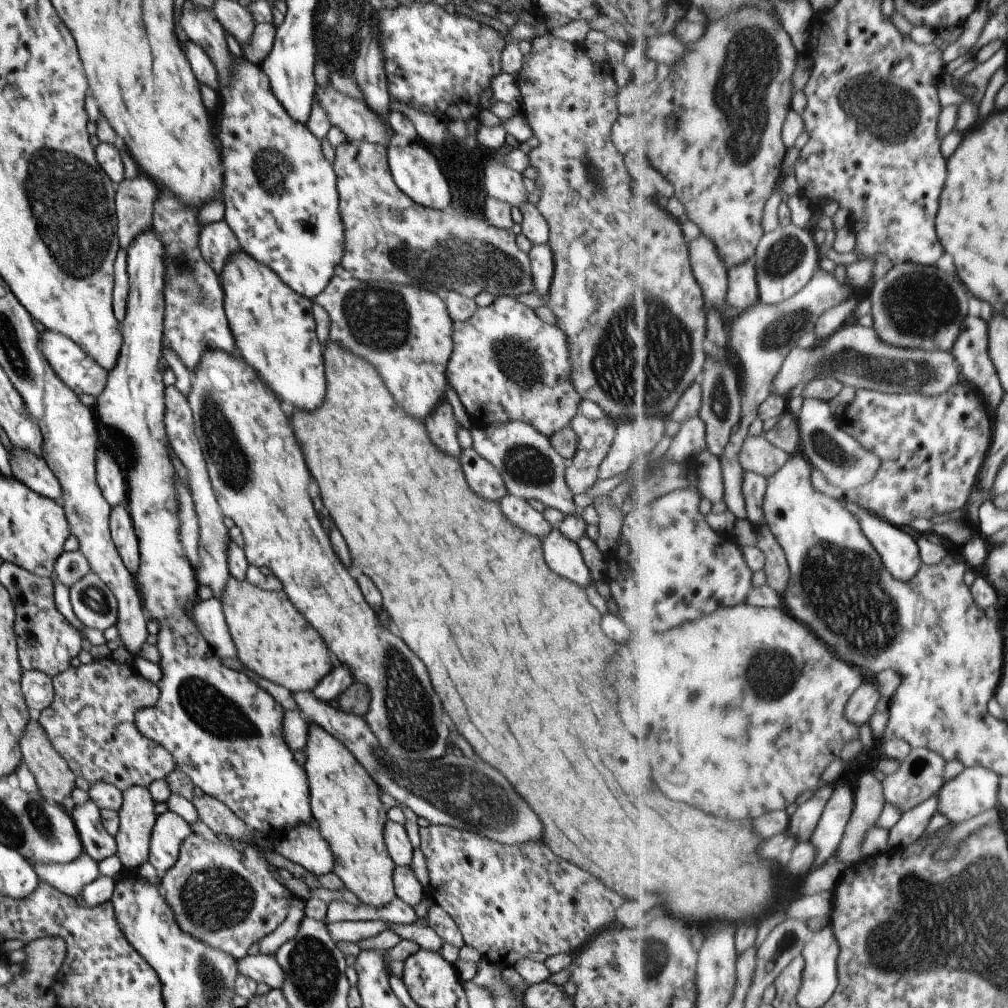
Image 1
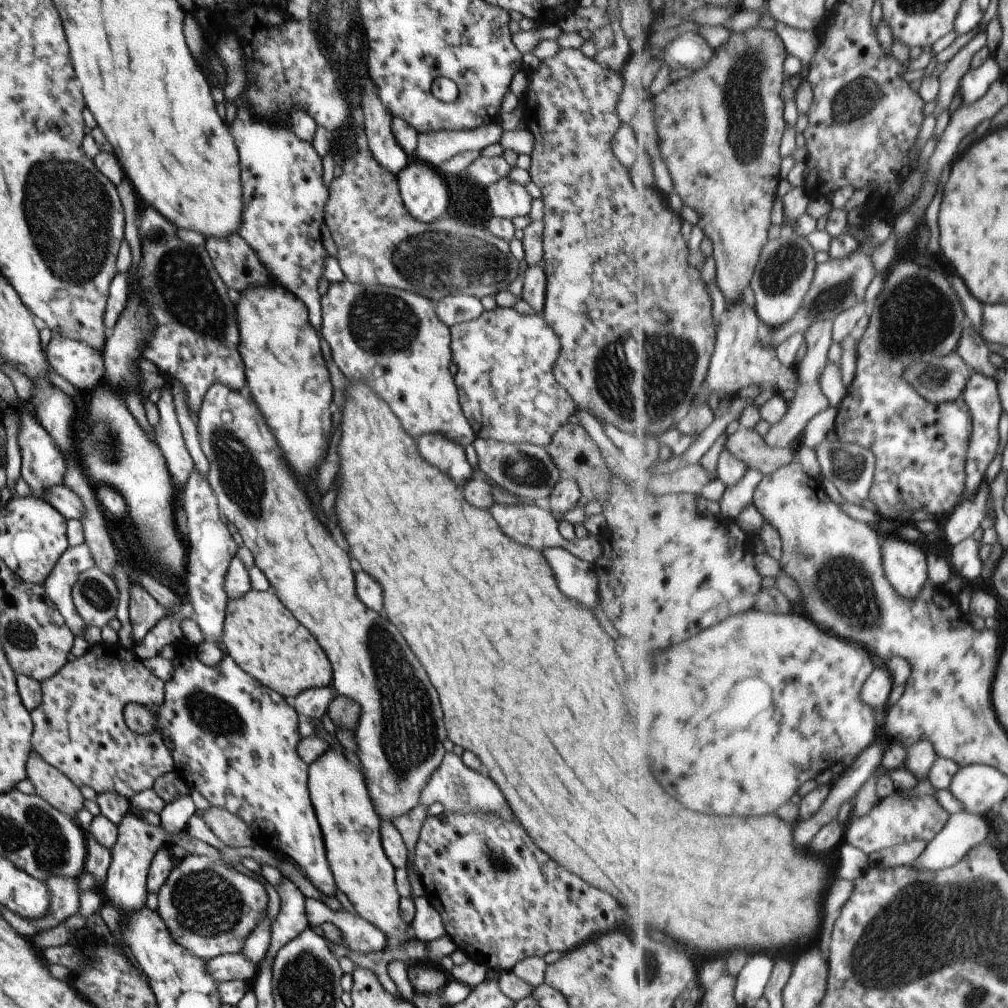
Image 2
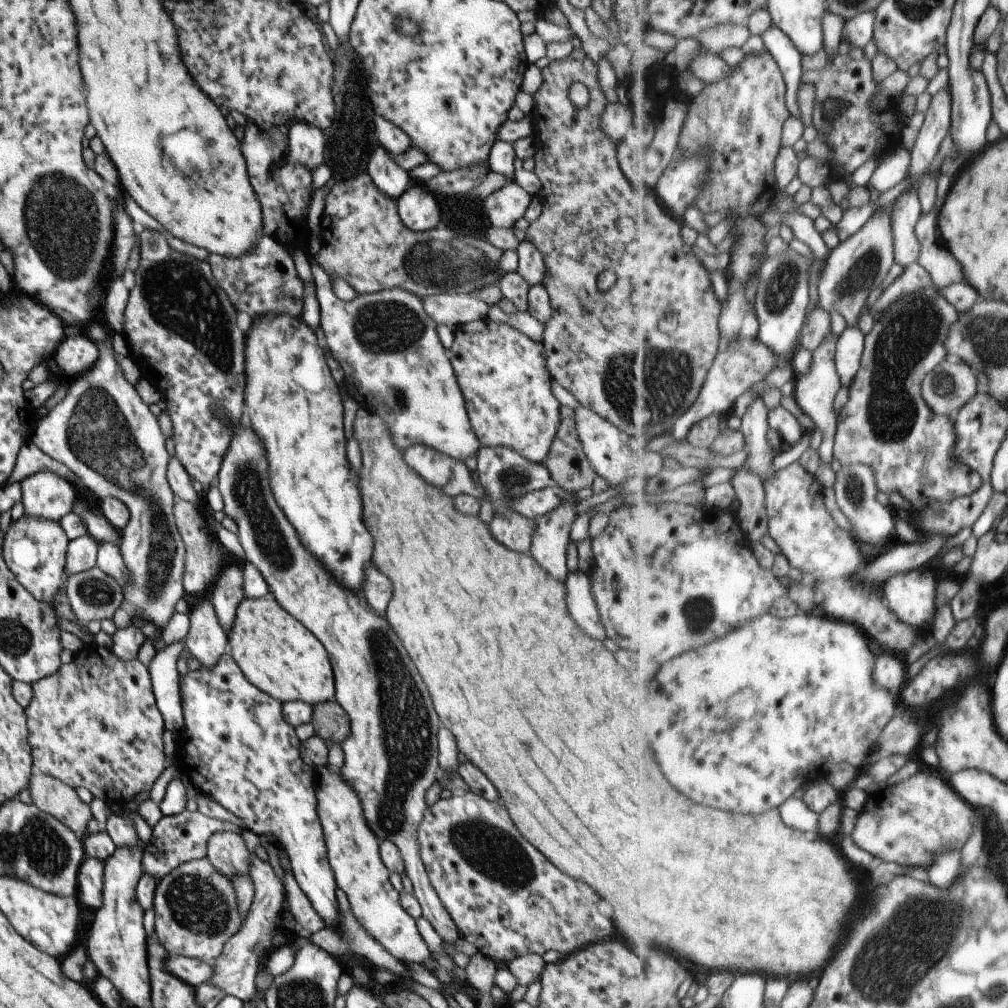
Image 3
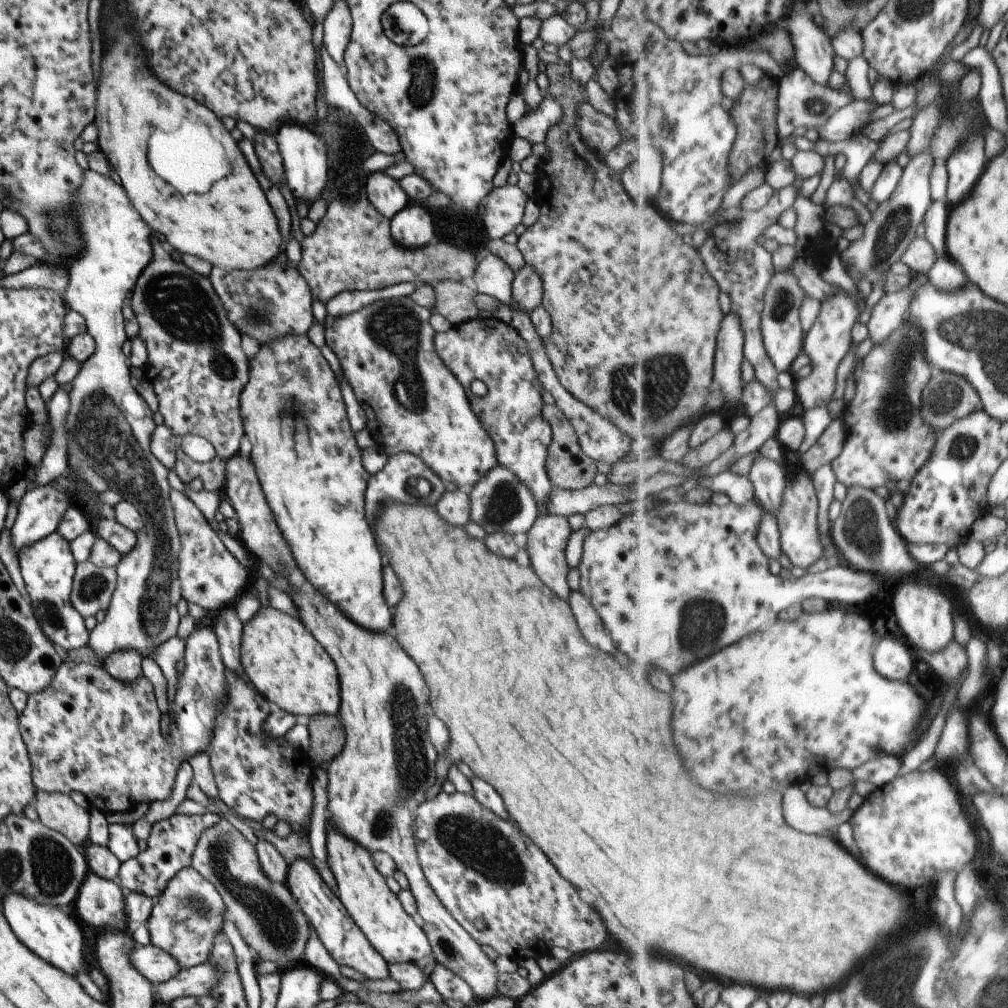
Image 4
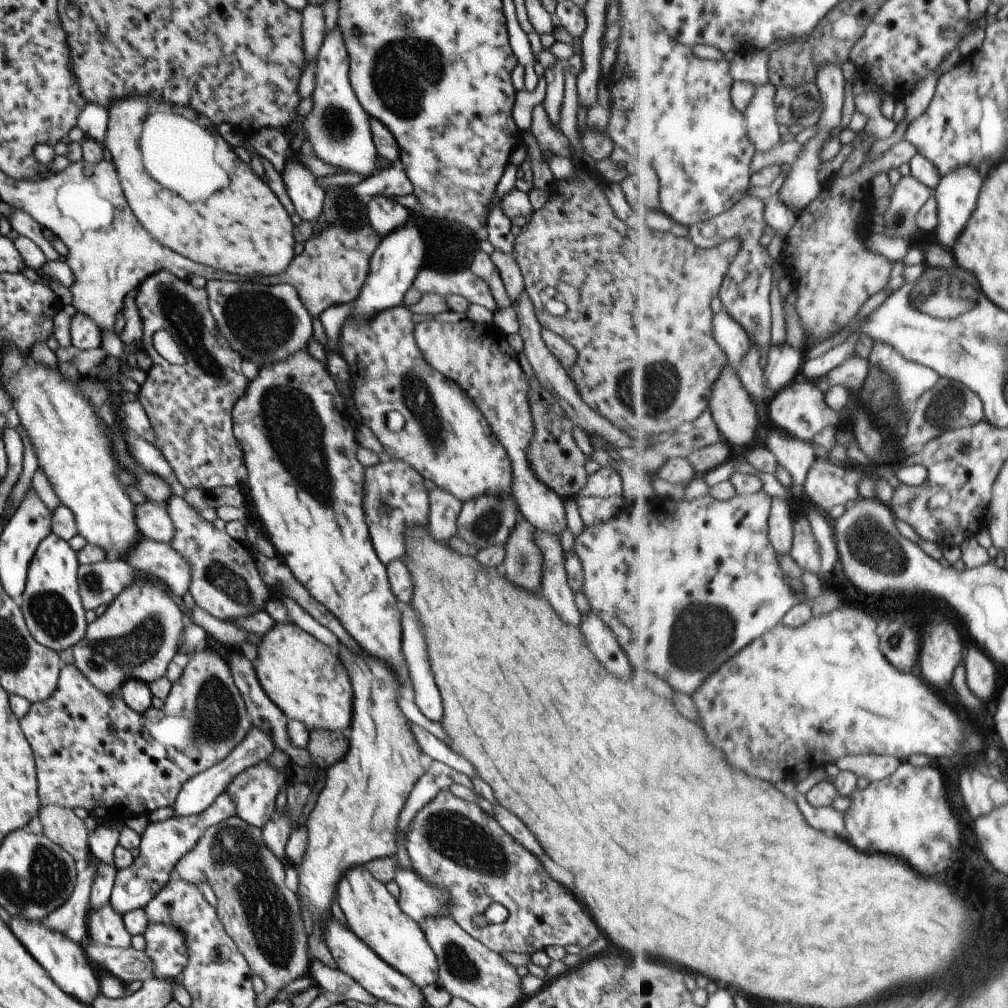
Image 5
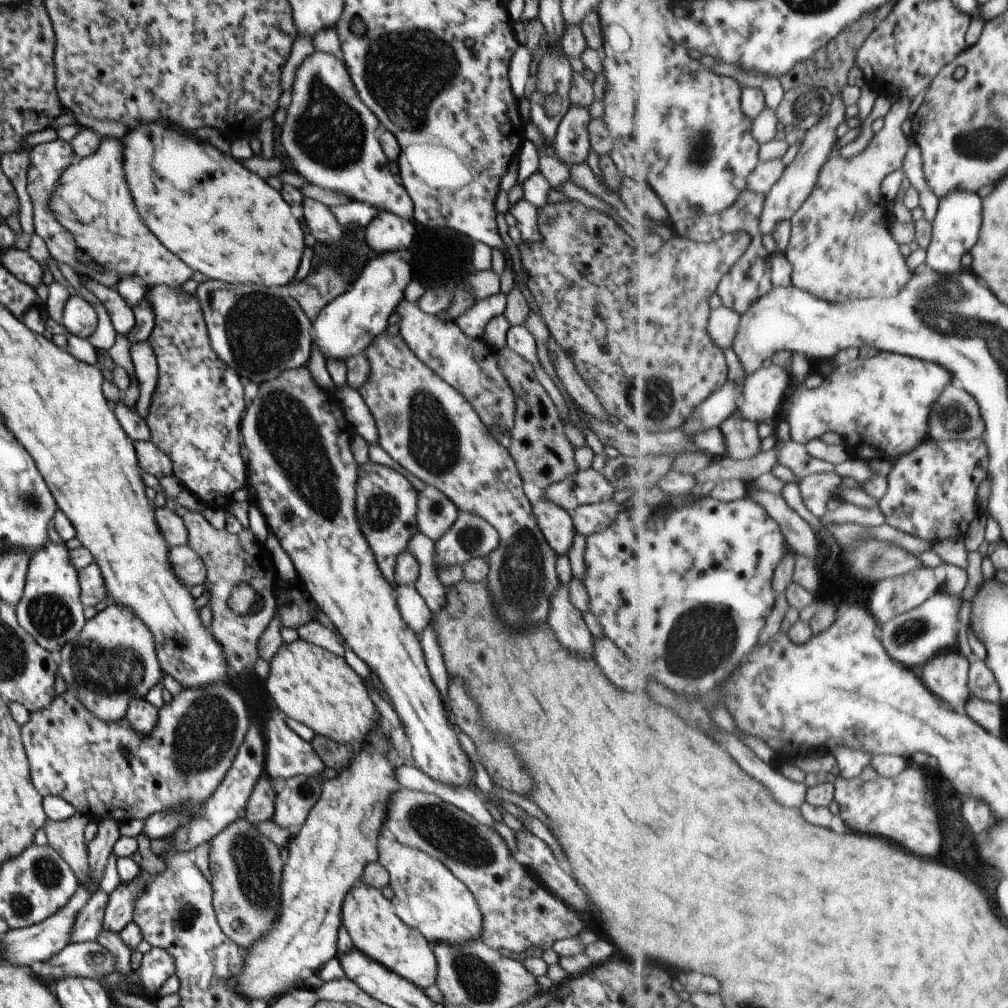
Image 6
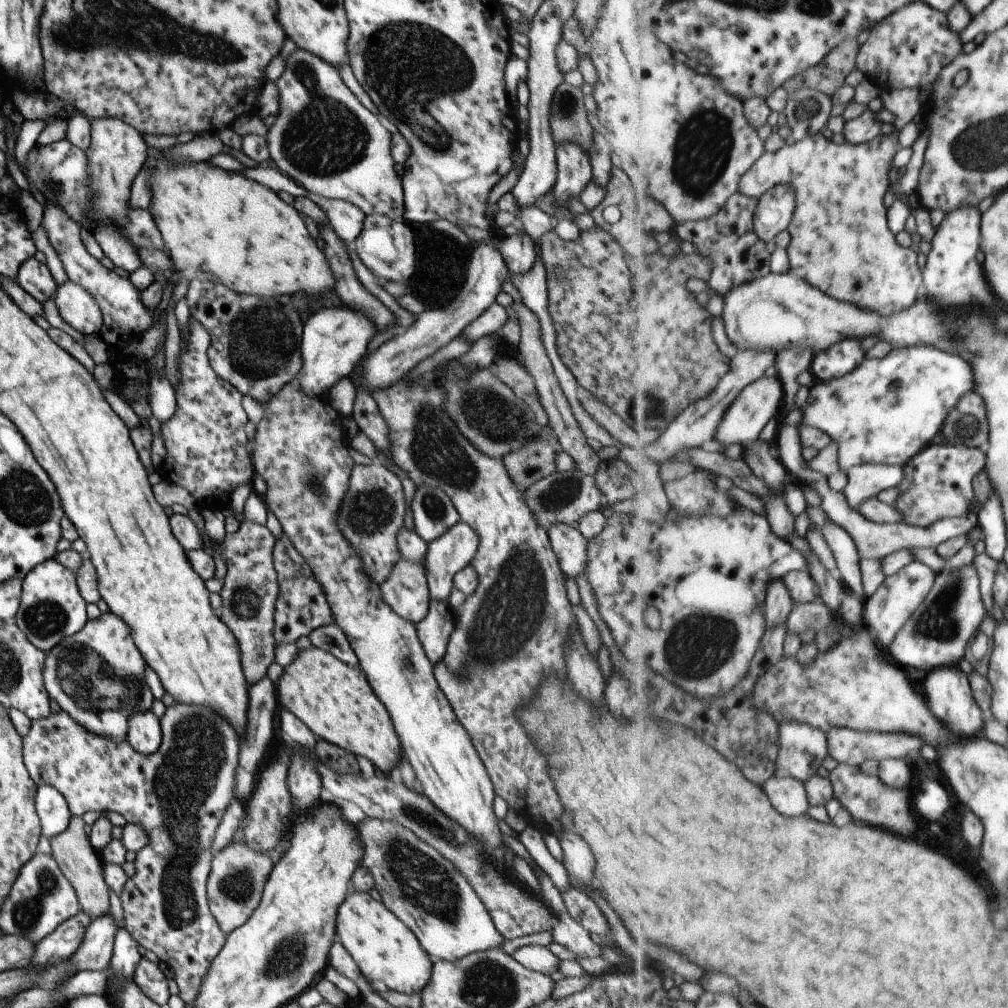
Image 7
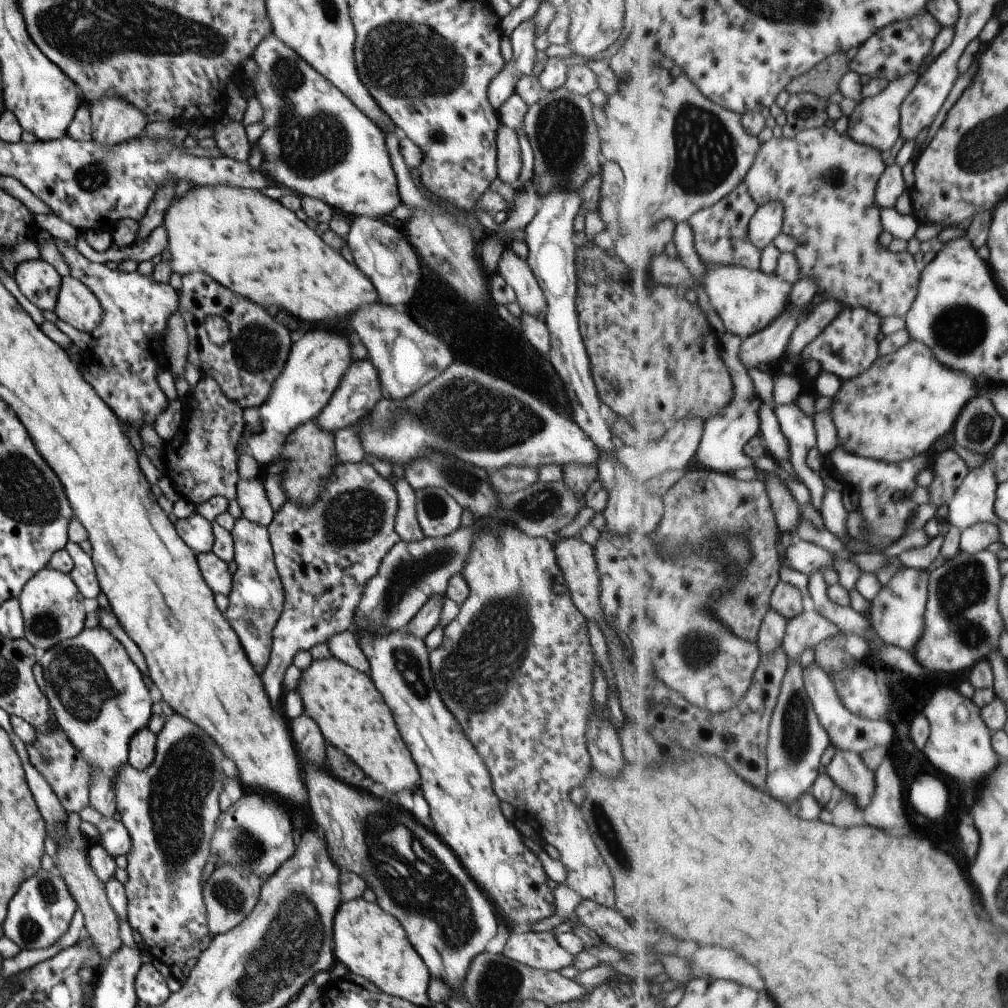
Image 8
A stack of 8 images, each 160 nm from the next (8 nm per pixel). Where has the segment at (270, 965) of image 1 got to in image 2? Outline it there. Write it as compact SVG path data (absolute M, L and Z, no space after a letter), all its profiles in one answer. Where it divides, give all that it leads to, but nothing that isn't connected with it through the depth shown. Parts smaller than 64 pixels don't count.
M231 953L205 961L205 972L215 980L251 982L256 976L257 967L243 954Z

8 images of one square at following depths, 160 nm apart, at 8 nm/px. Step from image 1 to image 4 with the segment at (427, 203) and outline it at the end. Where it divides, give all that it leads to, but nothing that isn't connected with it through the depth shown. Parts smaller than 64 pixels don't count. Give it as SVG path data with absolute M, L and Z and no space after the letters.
M411 202L390 218L391 238L402 247L422 247L428 244L431 218L421 202Z

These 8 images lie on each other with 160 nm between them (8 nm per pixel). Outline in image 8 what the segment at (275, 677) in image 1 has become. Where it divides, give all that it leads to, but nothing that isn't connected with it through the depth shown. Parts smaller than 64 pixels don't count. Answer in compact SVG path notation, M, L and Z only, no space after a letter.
M334 657L312 659L311 664L305 670L301 670L294 692L297 692L301 698L303 712L319 726L319 732L326 744L332 745L336 750L341 750L347 758L351 758L363 770L363 774L369 776L373 782L381 784L388 795L396 796L396 793L401 790L408 790L412 795L413 790L419 790L417 766L411 760L405 742L401 742L397 726L393 726L395 722L391 716L391 710L383 702L383 696L377 692L368 674L358 672Z

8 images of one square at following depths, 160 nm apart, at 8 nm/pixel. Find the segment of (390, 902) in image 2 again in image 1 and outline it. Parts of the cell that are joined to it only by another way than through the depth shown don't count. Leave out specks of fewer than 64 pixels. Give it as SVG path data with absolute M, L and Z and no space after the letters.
M308 725L307 740L302 751L310 813L331 849L334 858L332 872L361 904L373 908L385 906L396 896L392 883L395 866L383 842L382 830L387 818L383 803L379 801L376 782L347 747L319 725Z

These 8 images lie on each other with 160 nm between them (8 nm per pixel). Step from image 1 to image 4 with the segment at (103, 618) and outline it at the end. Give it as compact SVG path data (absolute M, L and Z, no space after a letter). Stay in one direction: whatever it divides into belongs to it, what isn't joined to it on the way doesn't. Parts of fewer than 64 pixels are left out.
M88 560L76 563L70 590L71 606L83 617L105 612L116 585L116 570L101 567Z

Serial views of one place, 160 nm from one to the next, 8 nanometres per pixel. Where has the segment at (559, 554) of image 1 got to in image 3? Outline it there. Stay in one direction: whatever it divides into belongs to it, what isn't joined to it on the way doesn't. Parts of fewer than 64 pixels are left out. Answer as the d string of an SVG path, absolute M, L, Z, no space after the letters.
M579 569L576 571L567 571L564 581L565 602L571 618L583 632L591 638L607 642L608 637L605 628L600 621L596 604L591 594L591 583L588 575L582 573Z

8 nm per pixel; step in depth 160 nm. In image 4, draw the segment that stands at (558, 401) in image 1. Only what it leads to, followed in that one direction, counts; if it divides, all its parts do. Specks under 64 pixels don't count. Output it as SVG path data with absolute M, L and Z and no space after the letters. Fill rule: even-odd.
M477 316L449 328L447 332L434 333L433 342L435 352L464 388L479 424L493 442L498 464L507 467L525 483L536 502L538 514L547 513L544 500L553 486L544 464L552 432L542 417L543 388L528 355L527 343L511 325L493 316ZM473 380L485 384L487 393L484 396L478 397L469 391Z

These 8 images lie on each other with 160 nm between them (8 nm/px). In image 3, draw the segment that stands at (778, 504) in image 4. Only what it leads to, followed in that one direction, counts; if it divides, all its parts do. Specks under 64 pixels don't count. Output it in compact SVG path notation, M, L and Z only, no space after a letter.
M763 396L757 397L742 416L740 427L746 440L745 450L747 450L747 460L743 467L757 473L763 482L775 472L772 462L777 457L767 440L770 428L769 411Z

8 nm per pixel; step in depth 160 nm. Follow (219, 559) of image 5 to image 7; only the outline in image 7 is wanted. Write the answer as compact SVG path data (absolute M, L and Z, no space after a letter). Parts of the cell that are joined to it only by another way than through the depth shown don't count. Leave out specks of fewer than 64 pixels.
M198 507L189 509L186 516L193 520L193 524L201 534L202 550L209 556L217 552L219 556L223 556L223 562L227 566L223 588L218 593L221 598L219 620L231 630L231 634L235 634L243 678L251 686L266 676L267 668L274 662L275 642L272 621L278 596L278 584L272 566L272 551L275 545L273 534L264 525L254 524L245 519L239 524L238 531L225 533L223 542L213 544L203 530L203 520Z

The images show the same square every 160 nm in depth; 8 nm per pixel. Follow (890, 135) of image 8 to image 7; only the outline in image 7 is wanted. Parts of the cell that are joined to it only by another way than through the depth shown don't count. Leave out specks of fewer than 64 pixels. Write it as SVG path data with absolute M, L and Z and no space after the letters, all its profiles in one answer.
M866 110L859 117L849 120L844 124L844 140L850 144L863 145L879 138L881 133L881 124L889 120L885 110L882 112L871 112Z

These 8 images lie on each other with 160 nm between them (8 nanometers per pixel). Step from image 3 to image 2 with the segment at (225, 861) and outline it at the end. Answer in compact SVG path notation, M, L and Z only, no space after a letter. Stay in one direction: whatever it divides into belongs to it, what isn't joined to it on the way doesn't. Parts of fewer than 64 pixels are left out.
M210 805L200 815L207 828L222 844L231 848L253 847L251 832L245 826L245 822L241 822L241 818L237 818L235 814Z

